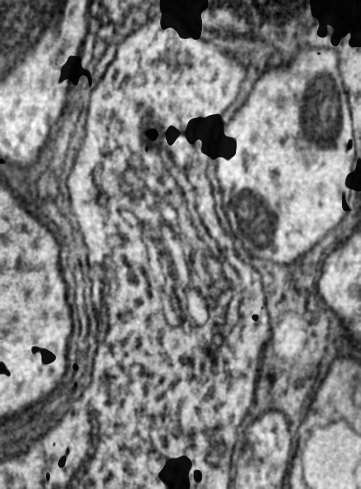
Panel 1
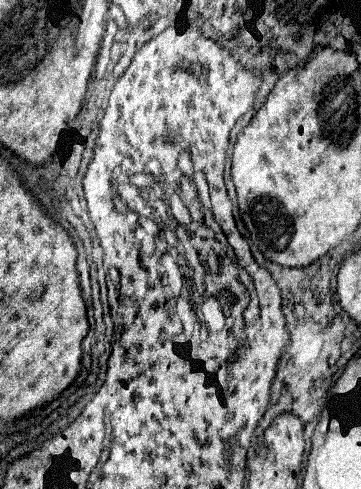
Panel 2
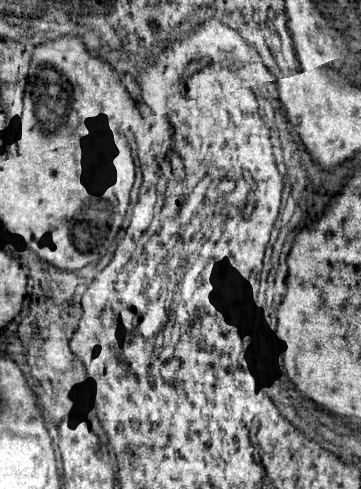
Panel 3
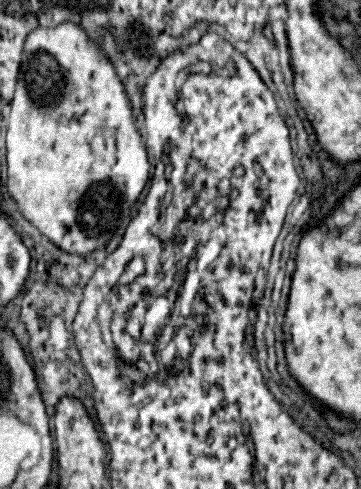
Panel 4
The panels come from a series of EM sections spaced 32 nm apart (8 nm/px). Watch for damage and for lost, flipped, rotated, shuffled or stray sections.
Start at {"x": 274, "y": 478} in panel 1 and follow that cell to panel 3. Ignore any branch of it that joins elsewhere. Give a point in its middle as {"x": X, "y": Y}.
{"x": 87, "y": 472}

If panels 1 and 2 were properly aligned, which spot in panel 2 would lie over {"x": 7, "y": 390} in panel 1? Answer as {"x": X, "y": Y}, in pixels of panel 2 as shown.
{"x": 22, "y": 391}

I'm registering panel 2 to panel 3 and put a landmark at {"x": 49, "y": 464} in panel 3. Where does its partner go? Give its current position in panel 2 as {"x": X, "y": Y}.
{"x": 312, "y": 462}

